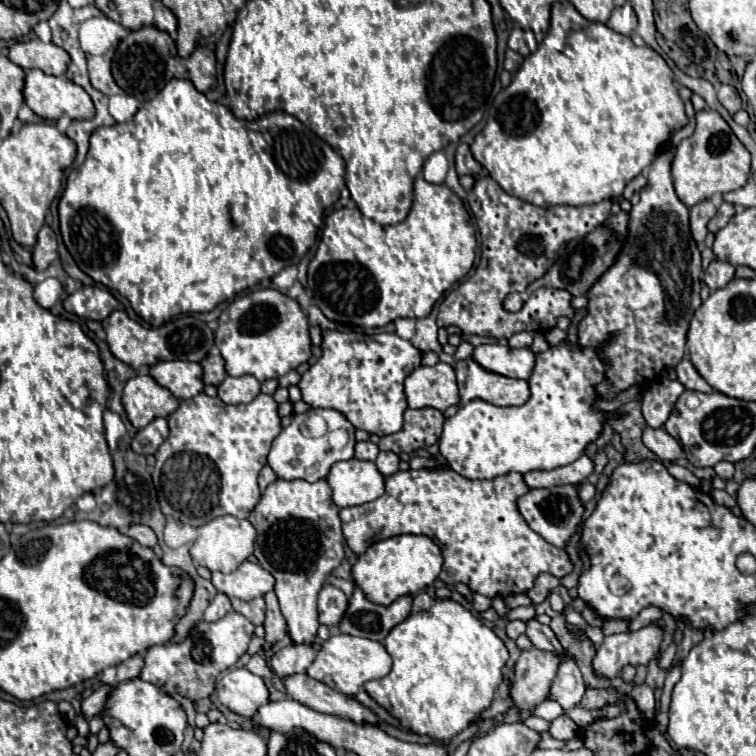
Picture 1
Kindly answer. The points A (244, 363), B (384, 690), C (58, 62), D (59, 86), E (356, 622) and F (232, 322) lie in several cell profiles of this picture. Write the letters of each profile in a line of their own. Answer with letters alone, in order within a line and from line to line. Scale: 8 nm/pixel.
A F
B
C
D
E

